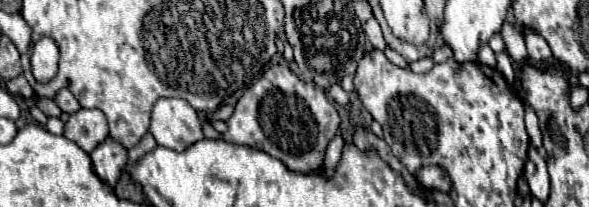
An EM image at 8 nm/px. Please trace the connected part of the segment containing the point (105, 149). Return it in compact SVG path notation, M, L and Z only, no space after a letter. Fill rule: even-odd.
M106 138L92 154L92 168L96 172L96 176L110 188L116 186L122 168L126 166L128 160L128 150L124 146L120 146L116 140Z

